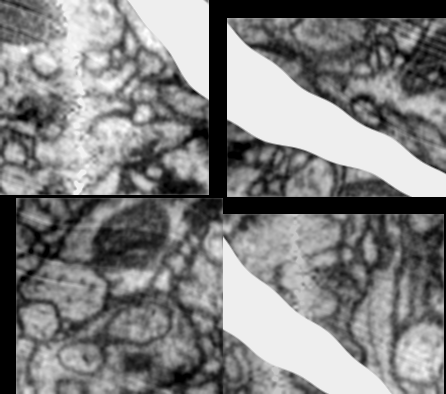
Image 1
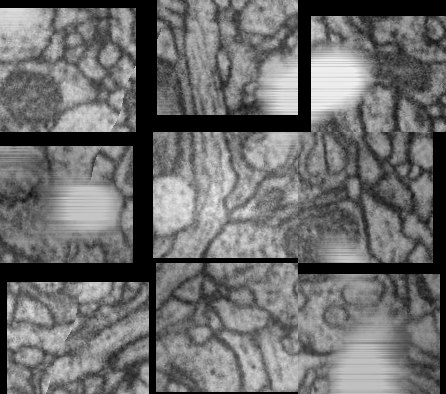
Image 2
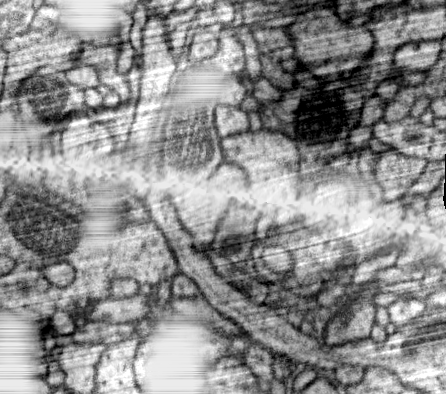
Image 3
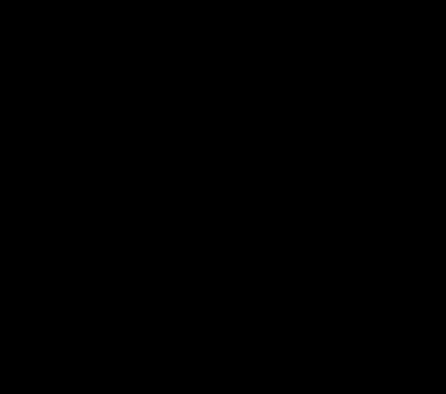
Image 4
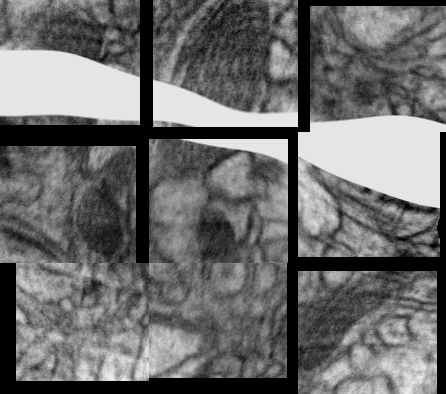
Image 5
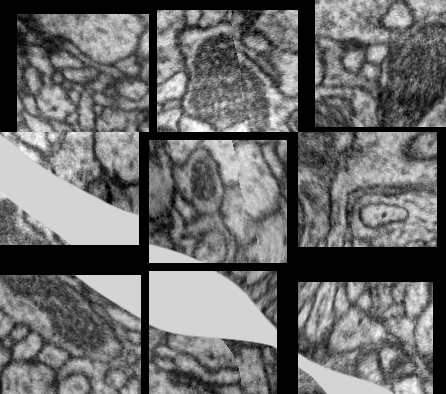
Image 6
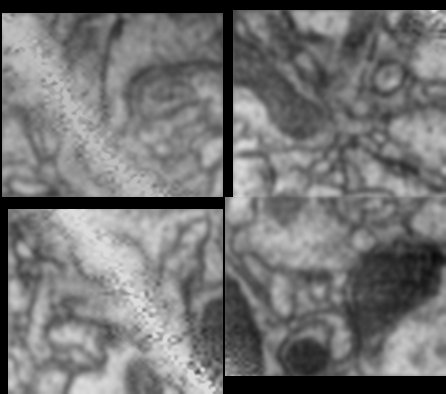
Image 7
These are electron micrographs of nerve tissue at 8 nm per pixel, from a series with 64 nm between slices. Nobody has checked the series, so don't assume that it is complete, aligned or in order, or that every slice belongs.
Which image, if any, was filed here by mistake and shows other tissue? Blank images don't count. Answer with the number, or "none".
none

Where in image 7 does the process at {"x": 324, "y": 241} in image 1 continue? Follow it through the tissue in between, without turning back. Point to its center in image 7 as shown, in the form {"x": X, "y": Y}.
{"x": 361, "y": 240}

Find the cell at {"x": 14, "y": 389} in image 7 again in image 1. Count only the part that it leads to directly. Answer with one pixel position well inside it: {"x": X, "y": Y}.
{"x": 206, "y": 286}

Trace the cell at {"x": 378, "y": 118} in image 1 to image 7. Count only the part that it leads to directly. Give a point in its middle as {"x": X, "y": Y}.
{"x": 286, "y": 192}

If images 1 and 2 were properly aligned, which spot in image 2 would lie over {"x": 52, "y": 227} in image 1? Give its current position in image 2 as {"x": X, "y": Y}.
{"x": 98, "y": 62}

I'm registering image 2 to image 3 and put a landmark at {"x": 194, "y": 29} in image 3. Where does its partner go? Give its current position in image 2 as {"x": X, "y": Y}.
{"x": 169, "y": 24}

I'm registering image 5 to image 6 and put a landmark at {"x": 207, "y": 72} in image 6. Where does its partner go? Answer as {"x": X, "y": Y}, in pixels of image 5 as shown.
{"x": 251, "y": 48}

